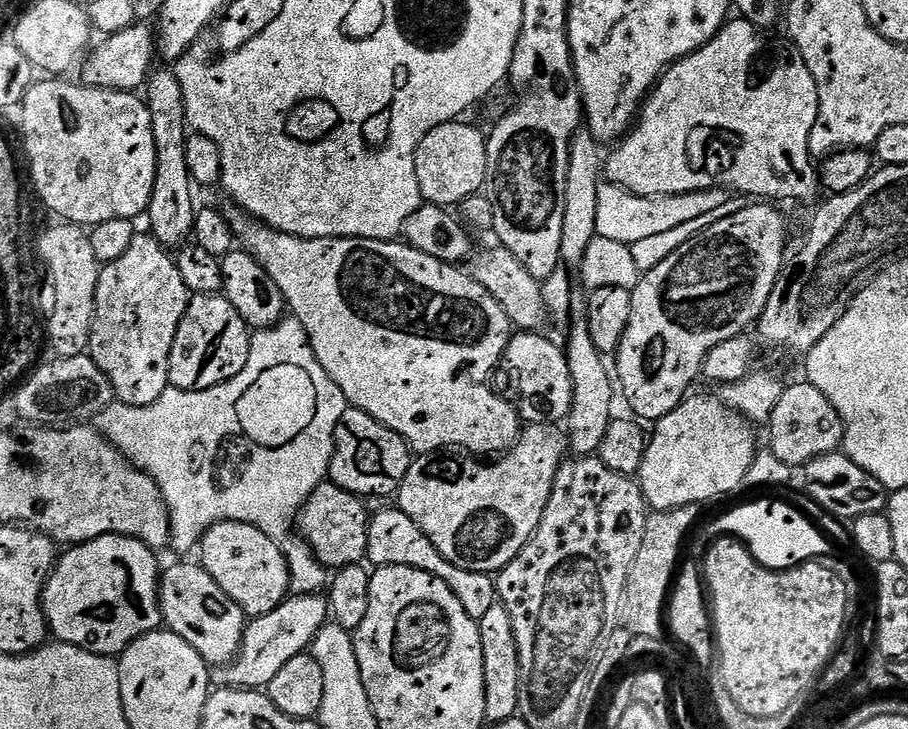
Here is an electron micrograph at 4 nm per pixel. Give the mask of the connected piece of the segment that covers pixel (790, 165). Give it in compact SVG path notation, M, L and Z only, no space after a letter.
M732 18L725 23L711 42L702 46L694 54L690 54L679 62L674 63L657 80L655 88L649 93L647 99L641 105L637 122L627 136L619 143L616 156L607 157L606 176L609 181L621 184L628 192L639 196L673 196L674 194L686 194L687 192L701 192L711 188L726 188L748 194L750 198L763 198L768 202L780 200L812 200L822 192L821 177L818 175L817 165L808 143L810 142L810 130L814 130L814 122L818 118L818 86L814 82L814 74L806 66L802 54L791 43L779 44L771 40L755 24L743 18Z

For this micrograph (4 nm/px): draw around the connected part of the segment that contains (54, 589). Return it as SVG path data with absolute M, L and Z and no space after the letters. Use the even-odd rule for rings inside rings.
M103 536L102 538L94 538L87 540L84 544L77 544L69 547L68 552L57 559L51 574L44 581L44 617L48 620L48 627L51 635L55 637L59 643L69 644L70 646L78 646L82 650L90 650L90 654L102 654L103 656L119 657L120 653L125 652L135 640L142 638L146 634L157 631L161 627L162 617L160 614L160 574L162 564L156 561L157 553L151 548L147 548L141 540L135 540L133 536Z

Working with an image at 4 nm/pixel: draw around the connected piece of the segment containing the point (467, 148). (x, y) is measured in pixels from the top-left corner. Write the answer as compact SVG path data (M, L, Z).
M463 119L439 124L422 138L414 158L414 170L418 174L421 197L429 205L451 209L464 200L477 195L485 187L488 178L488 138Z

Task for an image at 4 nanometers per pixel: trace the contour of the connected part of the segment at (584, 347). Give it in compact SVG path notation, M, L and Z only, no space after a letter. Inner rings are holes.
M583 295L572 300L572 329L568 332L568 365L570 378L574 386L574 398L570 406L570 414L566 421L566 435L571 451L576 456L590 456L599 453L602 438L606 438L606 430L614 418L612 412L612 388L614 392L614 376L604 365L605 357L594 346L594 338L590 338L588 325L588 301Z

